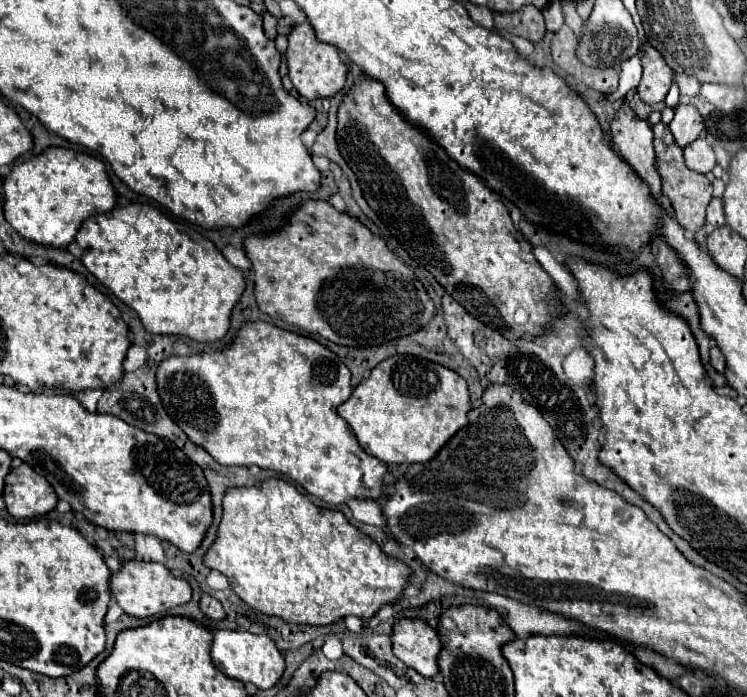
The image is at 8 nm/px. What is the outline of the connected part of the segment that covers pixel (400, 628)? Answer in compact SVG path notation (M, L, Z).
M418 618L396 620L392 642L396 656L424 678L434 678L440 672L438 654L442 642L428 622Z

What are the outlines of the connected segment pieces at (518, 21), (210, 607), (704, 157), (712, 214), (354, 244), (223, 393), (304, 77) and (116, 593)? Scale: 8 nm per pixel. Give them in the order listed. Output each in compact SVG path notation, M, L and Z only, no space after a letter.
M532 6L522 8L520 12L510 12L508 16L494 16L494 22L500 32L516 34L516 36L528 38L530 42L542 42L546 34L544 16L540 10Z
M208 594L202 596L200 608L202 608L202 612L204 612L208 618L212 618L212 620L222 620L222 618L226 618L226 612L224 612L222 604L220 604L216 598L208 596Z
M702 138L694 140L692 144L688 144L688 146L684 148L684 160L686 160L686 166L688 166L690 170L696 170L696 172L700 172L700 174L708 174L708 172L712 172L712 168L716 166L714 150L712 150L712 146L710 146L706 140L702 140Z
M712 198L712 202L708 204L706 224L712 226L712 228L720 228L724 224L724 208L722 208L722 200L720 198Z
M308 200L300 206L298 212L294 212L288 220L288 224L284 226L284 230L276 232L276 234L270 234L270 236L250 236L246 242L244 242L244 250L246 250L246 256L250 258L252 262L252 272L254 272L254 280L256 280L256 302L258 302L258 308L272 316L272 318L280 318L292 326L298 326L302 330L308 330L312 334L318 334L334 344L340 344L340 346L352 346L352 348L364 348L364 346L380 346L388 340L394 340L394 338L400 338L400 336L408 336L412 332L418 332L420 328L424 328L434 316L436 316L436 306L432 302L432 298L428 296L426 288L422 286L422 282L416 278L416 274L404 264L400 262L386 246L386 242L372 234L362 222L354 220L352 216L344 214L344 212L338 212L330 202L324 202L324 200Z
M248 322L226 352L170 356L158 370L158 392L172 420L184 434L224 466L260 466L288 476L308 494L328 504L346 504L350 498L378 500L384 492L388 466L366 454L336 408L352 394L350 370L320 342L282 330L268 322Z
M308 22L294 26L292 32L288 34L288 74L294 82L294 88L298 90L300 96L306 100L316 100L316 98L332 98L346 86L346 74L348 68L340 60L338 50L334 46L328 46L324 42L318 42L314 28L310 28Z
M144 560L126 562L118 572L112 574L110 588L118 606L126 614L136 616L136 618L148 618L158 612L166 612L174 606L190 602L192 598L192 586L184 578L176 578L164 564L144 562Z

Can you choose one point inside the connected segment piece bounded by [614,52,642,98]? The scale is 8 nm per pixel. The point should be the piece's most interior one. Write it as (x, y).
(631, 70)

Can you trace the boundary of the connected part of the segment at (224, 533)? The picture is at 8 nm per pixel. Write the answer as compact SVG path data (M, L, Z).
M270 478L266 480L260 488L256 486L250 486L250 488L234 488L230 490L226 496L224 496L224 516L222 516L222 522L220 522L220 530L218 530L218 540L214 542L214 546L208 550L208 554L204 556L204 564L208 568L214 568L218 572L222 572L232 590L254 610L260 610L262 614L270 614L270 616L278 616L282 618L284 622L292 622L292 624L310 624L310 626L328 626L328 624L334 624L338 622L340 618L346 618L346 616L358 616L362 620L368 620L372 618L384 604L394 604L396 600L400 600L402 596L402 590L408 586L408 578L412 576L412 570L392 558L392 556L386 556L382 552L382 548L372 540L368 538L364 532L360 532L356 526L352 526L344 514L340 510L324 510L324 508L318 508L316 504L310 502L308 496L300 494L292 484L280 480L280 478Z

